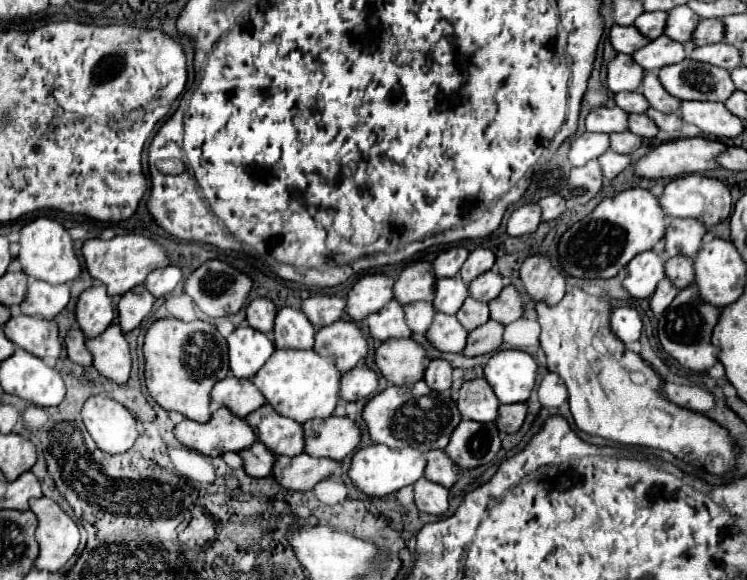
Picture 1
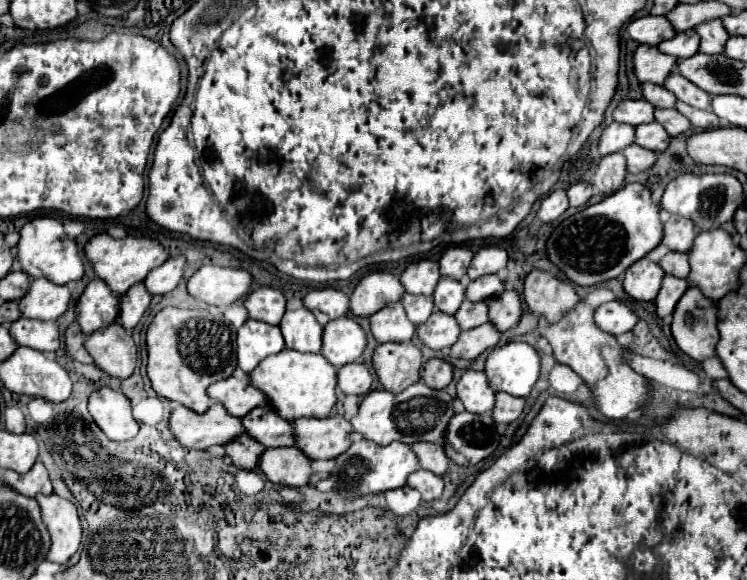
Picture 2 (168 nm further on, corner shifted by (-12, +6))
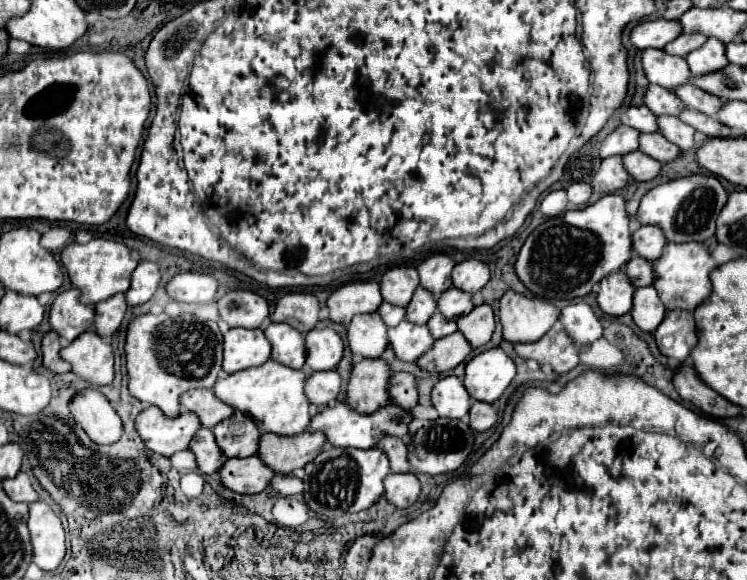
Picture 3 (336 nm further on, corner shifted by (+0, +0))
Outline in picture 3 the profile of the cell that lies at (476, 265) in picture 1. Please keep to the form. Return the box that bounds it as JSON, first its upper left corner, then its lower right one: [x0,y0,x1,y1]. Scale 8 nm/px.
[452,258,490,292]

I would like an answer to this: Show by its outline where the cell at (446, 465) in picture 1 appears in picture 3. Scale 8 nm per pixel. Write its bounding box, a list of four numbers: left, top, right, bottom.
[378,440,412,472]

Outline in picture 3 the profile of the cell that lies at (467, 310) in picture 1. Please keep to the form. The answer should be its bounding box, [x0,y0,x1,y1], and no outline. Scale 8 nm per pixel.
[428,312,458,338]

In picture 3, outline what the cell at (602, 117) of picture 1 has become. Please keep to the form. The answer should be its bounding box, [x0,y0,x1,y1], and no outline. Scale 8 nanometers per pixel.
[620,106,658,132]

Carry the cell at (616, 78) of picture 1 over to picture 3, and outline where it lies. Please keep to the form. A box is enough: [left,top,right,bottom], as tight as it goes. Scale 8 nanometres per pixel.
[642,48,688,88]

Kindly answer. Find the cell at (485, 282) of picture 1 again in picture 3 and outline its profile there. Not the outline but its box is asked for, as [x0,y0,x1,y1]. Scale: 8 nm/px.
[438,288,474,318]

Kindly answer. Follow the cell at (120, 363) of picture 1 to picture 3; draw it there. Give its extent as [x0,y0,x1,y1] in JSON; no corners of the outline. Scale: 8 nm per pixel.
[60,330,114,386]

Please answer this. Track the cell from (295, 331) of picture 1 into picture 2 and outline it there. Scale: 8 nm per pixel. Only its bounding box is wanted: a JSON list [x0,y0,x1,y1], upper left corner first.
[278,308,322,352]

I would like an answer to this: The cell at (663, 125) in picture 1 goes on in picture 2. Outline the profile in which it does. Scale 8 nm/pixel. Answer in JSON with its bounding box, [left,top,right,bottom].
[676,102,720,130]

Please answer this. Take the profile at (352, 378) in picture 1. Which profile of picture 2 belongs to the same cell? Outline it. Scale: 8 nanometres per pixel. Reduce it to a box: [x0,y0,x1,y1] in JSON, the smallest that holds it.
[336,362,374,396]

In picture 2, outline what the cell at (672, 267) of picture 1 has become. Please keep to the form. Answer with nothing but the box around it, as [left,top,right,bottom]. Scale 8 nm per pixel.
[660,252,690,278]

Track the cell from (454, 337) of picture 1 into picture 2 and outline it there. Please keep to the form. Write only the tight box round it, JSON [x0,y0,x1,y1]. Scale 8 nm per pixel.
[418,310,460,350]

